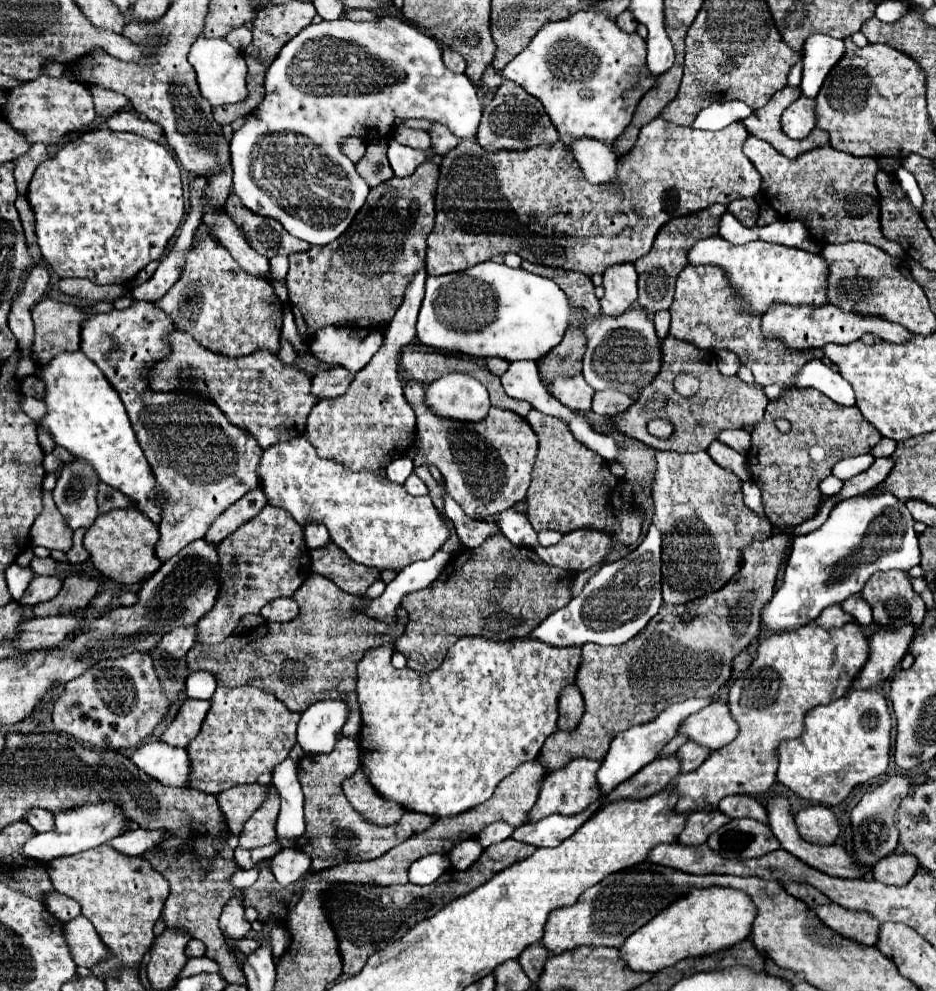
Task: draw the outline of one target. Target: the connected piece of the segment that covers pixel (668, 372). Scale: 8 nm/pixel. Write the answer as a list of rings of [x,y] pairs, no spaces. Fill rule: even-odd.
[[[675,337],[663,339],[663,367],[649,387],[645,387],[639,399],[623,413],[613,419],[615,427],[653,449],[667,449],[677,453],[697,453],[705,451],[709,443],[715,441],[721,429],[741,429],[747,425],[757,425],[763,419],[765,407],[769,403],[761,385],[747,385],[739,377],[727,377],[717,369],[715,355],[711,351],[697,349],[691,343],[679,341]],[[679,375],[693,375],[699,379],[701,387],[695,395],[683,397],[675,391],[673,381]],[[653,419],[669,421],[675,431],[667,439],[657,439],[647,433],[647,423]]]

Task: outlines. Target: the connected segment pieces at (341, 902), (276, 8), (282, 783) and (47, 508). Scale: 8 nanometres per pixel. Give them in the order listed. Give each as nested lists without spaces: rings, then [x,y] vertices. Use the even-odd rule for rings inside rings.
[[[513,837],[495,843],[483,851],[483,855],[477,859],[477,865],[473,865],[467,871],[447,871],[437,883],[419,887],[413,883],[405,885],[357,885],[357,883],[331,883],[329,889],[323,895],[323,909],[325,915],[337,935],[339,953],[343,959],[343,973],[357,975],[365,961],[385,949],[387,943],[393,943],[401,939],[409,929],[413,929],[419,921],[433,917],[437,911],[441,911],[445,905],[449,905],[459,895],[465,895],[467,891],[477,889],[485,881],[489,881],[495,873],[515,865],[517,861],[527,859],[535,853],[533,845],[515,841]]]
[[[289,1],[289,3],[281,3],[281,5],[269,5],[269,7],[263,7],[257,11],[257,17],[253,21],[253,41],[251,45],[243,51],[243,57],[247,61],[247,67],[249,67],[249,75],[247,75],[247,89],[249,89],[249,95],[245,101],[239,101],[235,105],[221,105],[221,107],[215,107],[213,109],[213,115],[215,119],[225,125],[225,123],[233,123],[237,117],[245,117],[249,115],[251,111],[255,111],[259,107],[259,103],[263,101],[265,97],[265,73],[269,69],[269,65],[275,61],[275,57],[279,55],[279,47],[283,47],[289,39],[293,39],[303,27],[307,27],[313,17],[317,15],[313,3],[309,1]]]
[[[285,759],[272,772],[272,784],[281,795],[281,811],[277,817],[277,839],[283,847],[293,847],[295,839],[305,831],[303,793],[297,779],[297,763]]]
[[[43,491],[43,513],[31,527],[31,545],[43,545],[47,549],[67,551],[71,547],[73,531],[67,529],[61,513],[57,511],[51,491]]]

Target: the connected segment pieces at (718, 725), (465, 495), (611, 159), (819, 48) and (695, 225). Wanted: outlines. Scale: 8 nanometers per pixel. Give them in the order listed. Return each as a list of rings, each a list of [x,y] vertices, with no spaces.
[[[713,701],[705,709],[693,713],[683,721],[677,735],[689,737],[689,741],[695,741],[711,751],[731,743],[737,737],[737,723],[733,721],[727,703]]]
[[[415,379],[405,381],[405,397],[417,415],[417,451],[415,451],[415,459],[413,459],[415,465],[435,465],[445,479],[447,493],[473,519],[491,517],[491,515],[505,511],[505,509],[513,507],[515,503],[523,501],[529,481],[531,481],[531,467],[533,467],[535,455],[537,455],[537,437],[535,437],[531,425],[517,413],[505,411],[499,407],[491,407],[487,417],[477,423],[445,419],[431,411],[431,407],[425,403],[425,393],[427,393],[427,385],[423,385]]]
[[[581,137],[579,141],[575,141],[575,145],[571,145],[571,149],[589,183],[607,183],[615,179],[617,155],[609,145]]]
[[[811,35],[803,45],[803,79],[801,95],[815,99],[829,69],[843,57],[845,47],[841,39],[829,35]]]
[[[701,211],[695,215],[685,215],[671,219],[665,223],[653,243],[653,249],[643,255],[639,261],[635,261],[635,269],[639,273],[639,303],[647,313],[655,313],[657,309],[669,309],[673,301],[673,291],[675,291],[675,279],[681,273],[681,269],[687,265],[687,251],[697,239],[711,237],[719,233],[719,219],[713,217],[709,211]]]

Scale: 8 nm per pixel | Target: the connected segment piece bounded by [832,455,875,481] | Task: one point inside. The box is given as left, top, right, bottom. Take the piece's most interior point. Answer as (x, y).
(847, 468)

